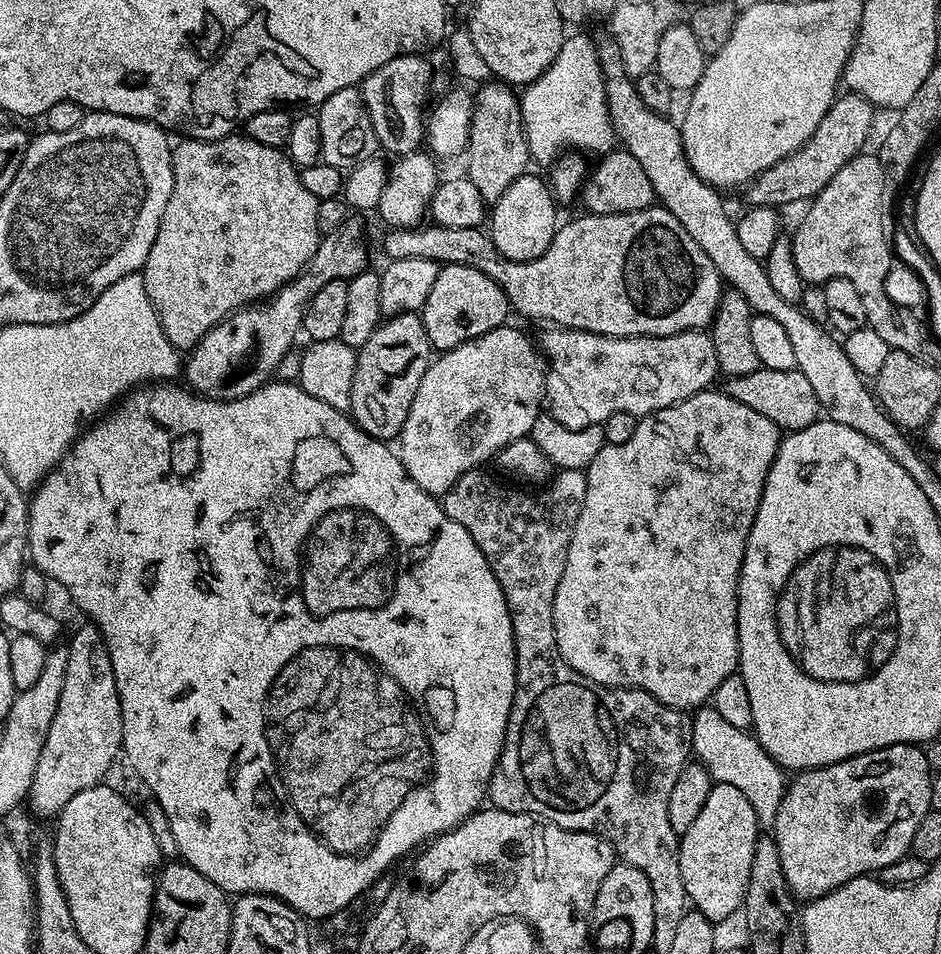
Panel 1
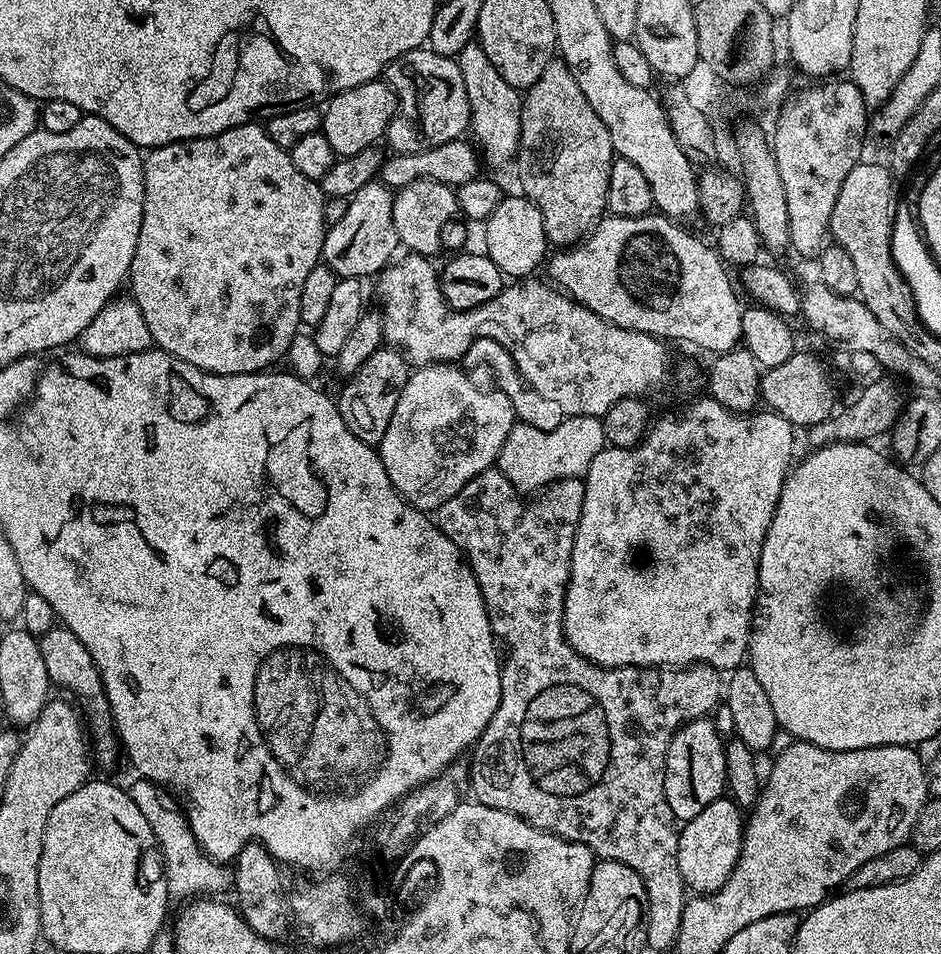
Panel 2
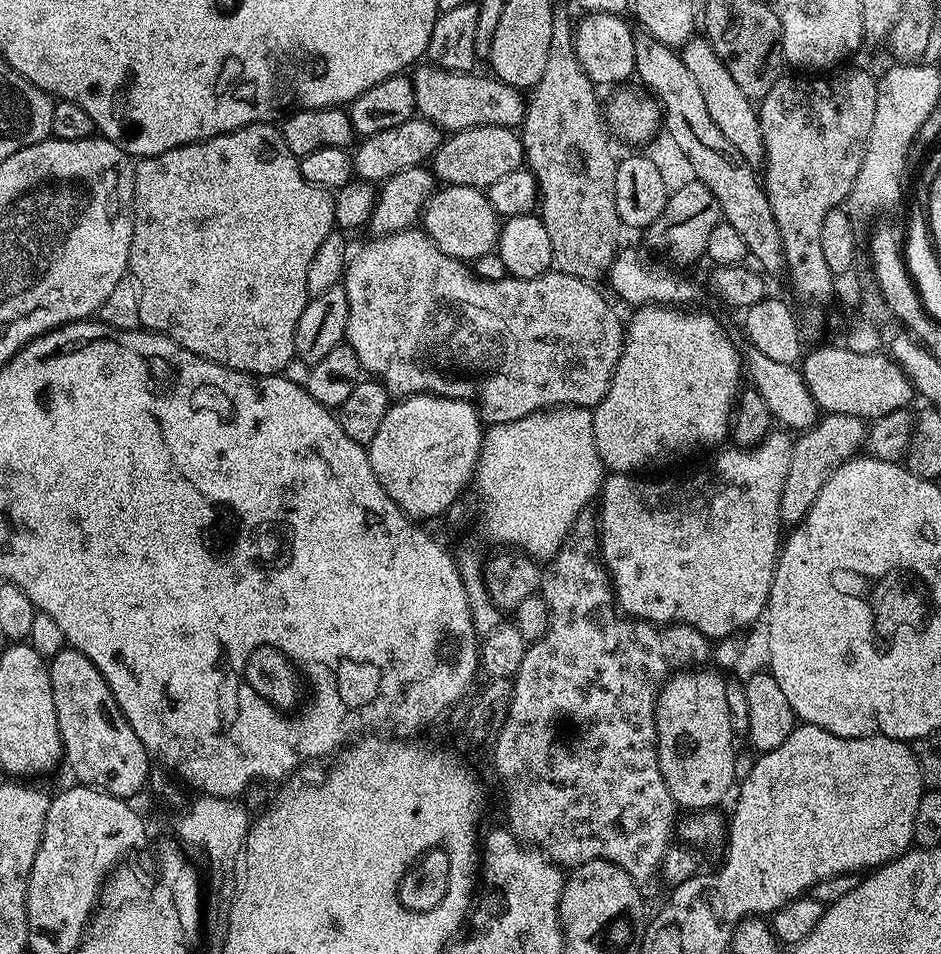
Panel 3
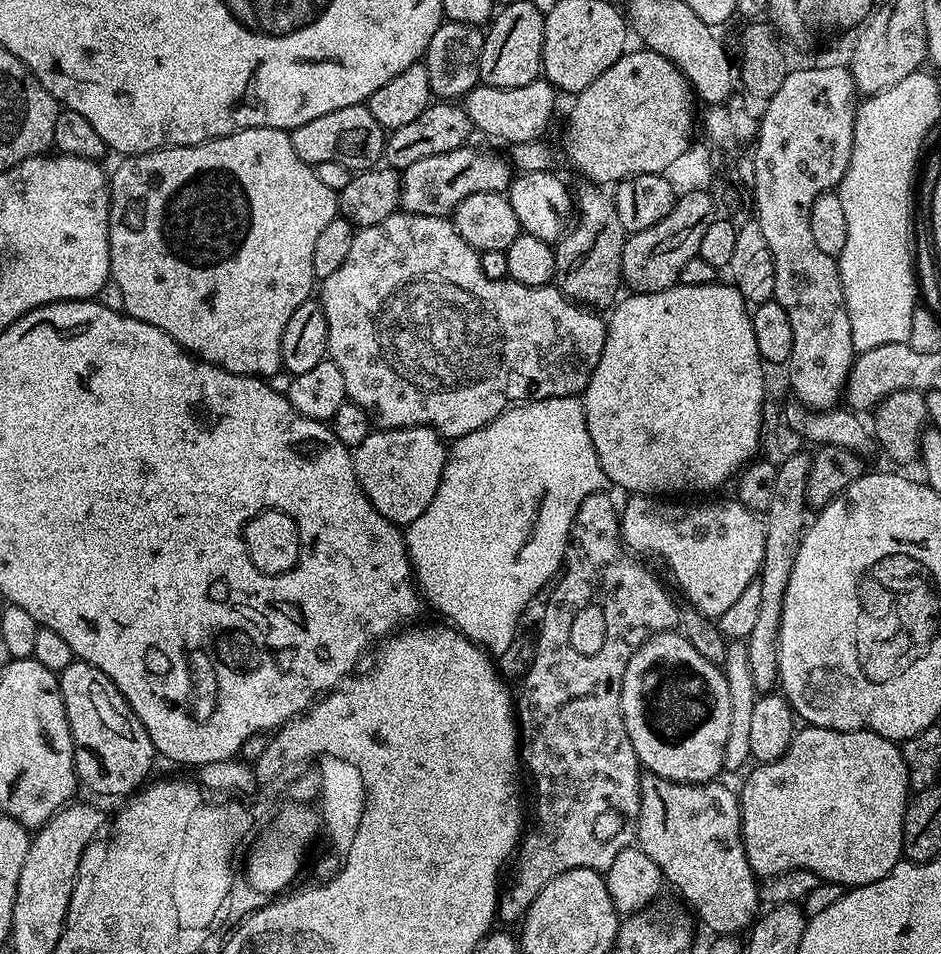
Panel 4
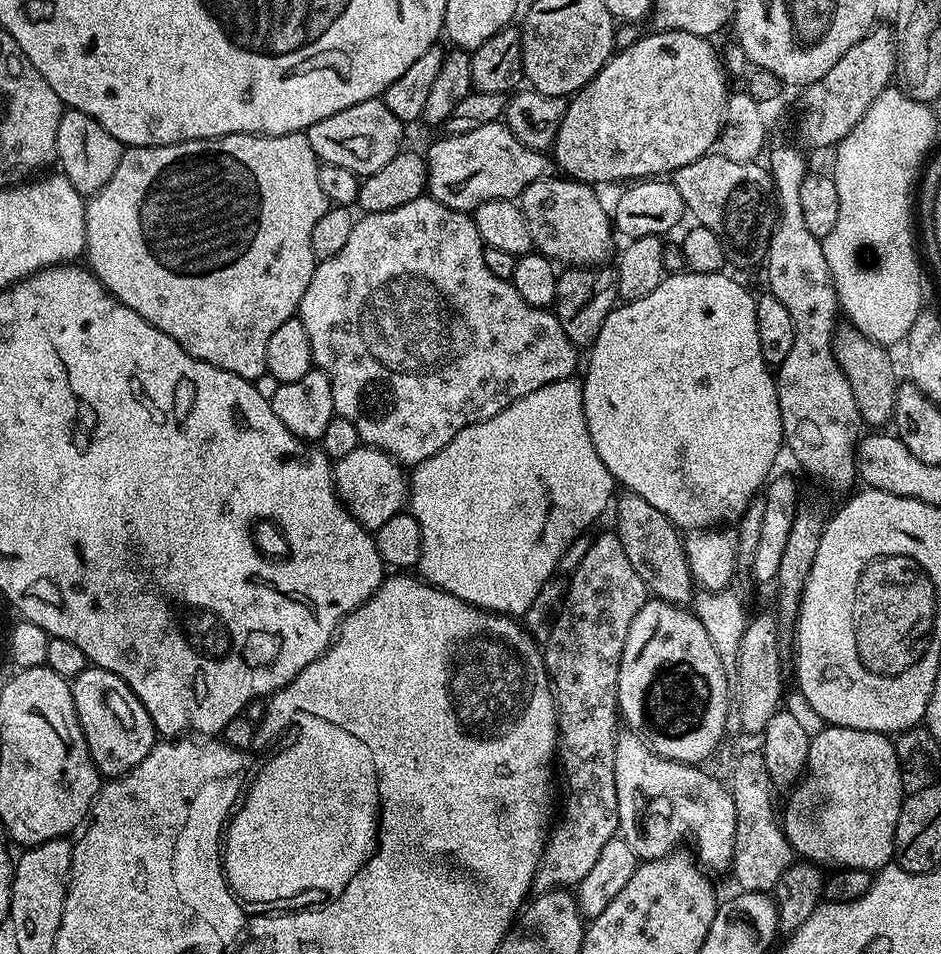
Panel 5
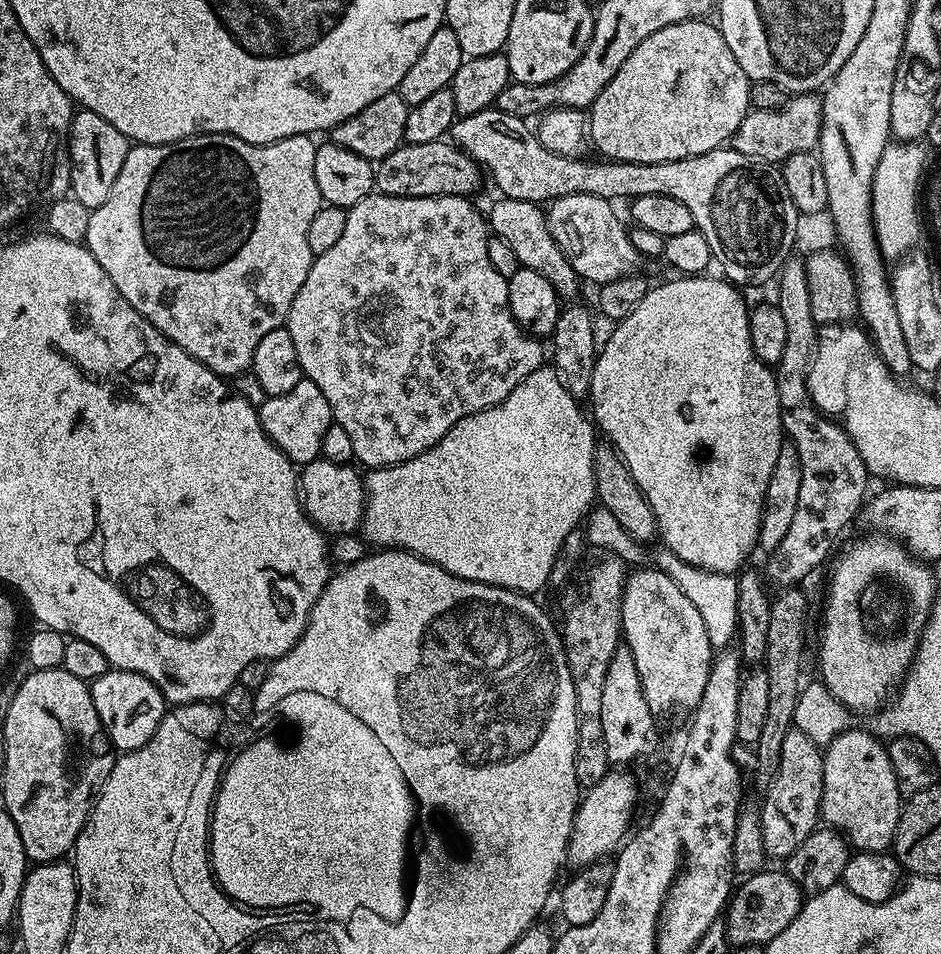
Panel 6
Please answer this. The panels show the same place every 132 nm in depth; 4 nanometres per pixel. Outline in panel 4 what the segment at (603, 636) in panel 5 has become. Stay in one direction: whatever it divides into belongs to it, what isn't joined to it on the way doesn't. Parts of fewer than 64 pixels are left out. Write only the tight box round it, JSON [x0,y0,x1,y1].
[496,491,681,925]

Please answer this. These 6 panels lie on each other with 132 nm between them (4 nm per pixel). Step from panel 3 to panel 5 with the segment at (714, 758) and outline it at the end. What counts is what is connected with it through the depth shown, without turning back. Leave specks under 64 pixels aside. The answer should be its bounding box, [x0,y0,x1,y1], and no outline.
[616,598,732,766]

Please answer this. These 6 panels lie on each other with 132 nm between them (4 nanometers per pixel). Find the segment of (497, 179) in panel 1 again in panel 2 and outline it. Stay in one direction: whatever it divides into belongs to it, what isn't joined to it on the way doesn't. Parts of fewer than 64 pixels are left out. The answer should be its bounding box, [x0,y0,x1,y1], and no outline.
[455,42,524,168]

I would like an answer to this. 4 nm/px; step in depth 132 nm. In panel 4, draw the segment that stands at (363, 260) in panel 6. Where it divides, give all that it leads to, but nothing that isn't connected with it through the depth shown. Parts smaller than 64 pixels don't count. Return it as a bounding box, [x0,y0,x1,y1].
[318,210,606,442]

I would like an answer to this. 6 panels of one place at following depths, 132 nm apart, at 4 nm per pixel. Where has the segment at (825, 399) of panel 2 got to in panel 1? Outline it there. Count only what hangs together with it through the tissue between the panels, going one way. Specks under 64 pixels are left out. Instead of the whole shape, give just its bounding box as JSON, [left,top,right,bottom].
[722,367,822,433]

